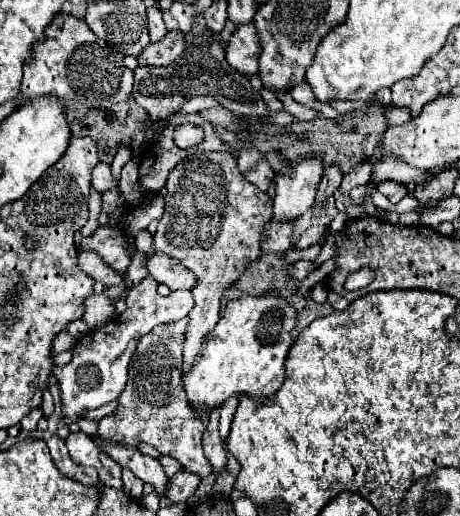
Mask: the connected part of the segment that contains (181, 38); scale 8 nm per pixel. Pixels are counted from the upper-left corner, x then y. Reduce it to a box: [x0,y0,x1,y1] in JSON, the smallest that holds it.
[141,31,185,65]

